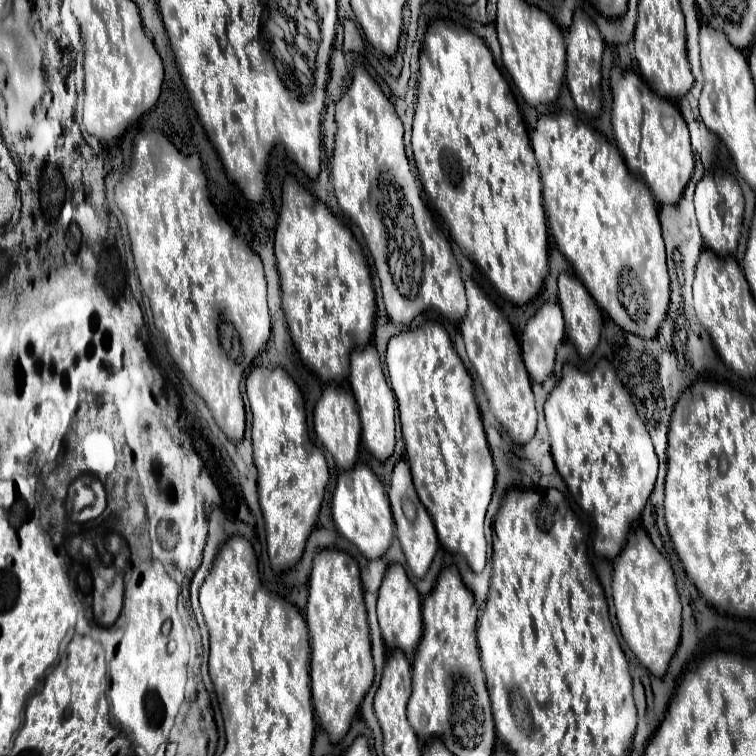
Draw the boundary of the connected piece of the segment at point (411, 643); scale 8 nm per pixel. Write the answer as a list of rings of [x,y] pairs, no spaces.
[[[394,563],[388,567],[380,595],[378,595],[378,621],[382,629],[382,637],[386,647],[400,649],[408,659],[414,657],[414,651],[418,647],[418,641],[422,637],[422,599],[416,591],[416,587],[410,583],[406,571],[402,565]]]

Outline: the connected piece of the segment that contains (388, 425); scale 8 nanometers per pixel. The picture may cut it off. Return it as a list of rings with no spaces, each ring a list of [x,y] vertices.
[[[374,345],[360,347],[350,357],[350,387],[358,403],[360,423],[362,423],[362,445],[378,459],[386,461],[394,453],[394,415],[396,415],[396,399],[392,389],[386,385],[382,365],[378,359],[378,351]]]

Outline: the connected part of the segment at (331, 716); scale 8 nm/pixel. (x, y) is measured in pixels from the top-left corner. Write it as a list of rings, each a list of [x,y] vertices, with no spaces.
[[[322,549],[316,553],[308,581],[306,623],[312,647],[310,679],[314,713],[330,741],[338,743],[348,733],[364,695],[374,681],[370,629],[366,621],[360,571],[352,555],[338,549]]]

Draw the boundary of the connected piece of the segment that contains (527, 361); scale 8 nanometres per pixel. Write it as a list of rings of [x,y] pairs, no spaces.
[[[544,303],[536,315],[526,323],[526,329],[522,333],[522,359],[524,365],[528,369],[528,375],[538,381],[544,383],[546,379],[550,379],[552,371],[554,371],[554,359],[556,359],[556,349],[564,339],[564,327],[562,327],[562,311],[558,311],[558,303]]]

